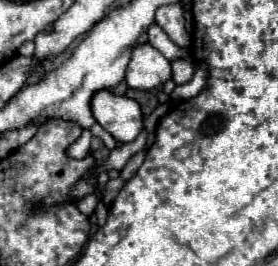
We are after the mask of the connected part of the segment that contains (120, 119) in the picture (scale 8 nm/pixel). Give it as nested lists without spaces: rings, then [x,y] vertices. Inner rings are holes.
[[[110,90],[96,92],[92,112],[96,122],[120,144],[132,142],[144,128],[140,104],[126,96],[114,96]]]

